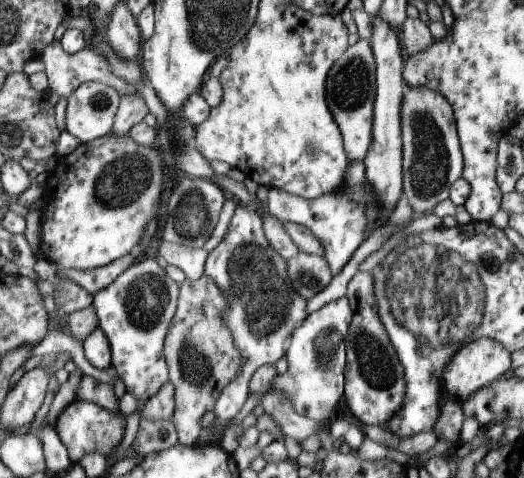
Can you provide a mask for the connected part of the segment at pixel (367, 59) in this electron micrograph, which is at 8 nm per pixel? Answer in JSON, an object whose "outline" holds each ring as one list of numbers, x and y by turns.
{"outline":[[359,38,354,46,349,46,343,57,332,67,327,76,325,84,326,102,329,111,332,113,334,120,339,126,344,144,345,151,349,161,365,161,369,146,372,142,373,133,373,100,375,99,376,88,376,63,370,46,370,42]]}

